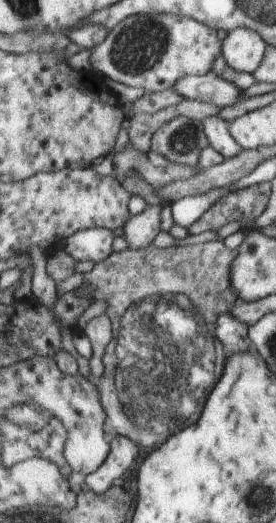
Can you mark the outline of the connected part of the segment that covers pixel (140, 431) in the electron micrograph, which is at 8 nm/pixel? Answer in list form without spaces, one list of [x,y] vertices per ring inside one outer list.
[[[222,240],[170,249],[164,255],[165,272],[162,275],[149,275],[140,291],[127,287],[127,280],[131,276],[138,277],[136,253],[130,249],[111,253],[103,262],[98,262],[93,270],[83,273],[81,286],[74,290],[80,296],[88,295],[87,286],[101,286],[111,280],[121,289],[106,310],[114,334],[103,357],[104,373],[98,379],[98,389],[101,389],[101,400],[107,413],[105,430],[108,433],[114,437],[129,437],[140,447],[152,449],[168,441],[174,433],[186,429],[186,425],[198,423],[210,393],[226,369],[226,361],[222,361],[226,357],[226,350],[215,335],[215,329],[220,317],[231,313],[234,306],[240,303],[233,284],[233,263],[238,254],[238,248],[231,250]]]

